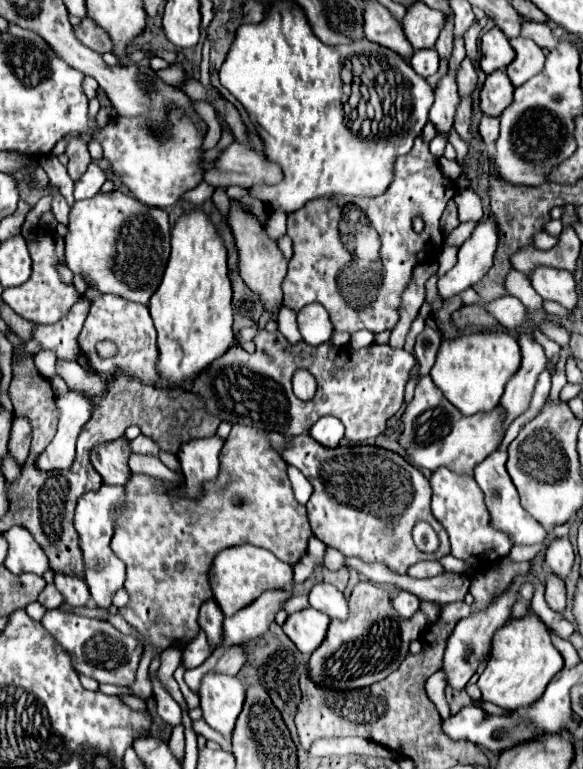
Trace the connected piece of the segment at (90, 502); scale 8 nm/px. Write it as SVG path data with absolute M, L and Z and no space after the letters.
M102 484L100 490L88 492L78 500L76 506L76 516L74 516L74 526L80 534L80 548L84 552L84 564L86 564L86 584L90 588L92 600L96 602L98 608L110 608L114 594L124 586L124 562L120 562L114 552L110 550L110 540L114 536L114 510L122 510L126 502L124 486L110 486Z

